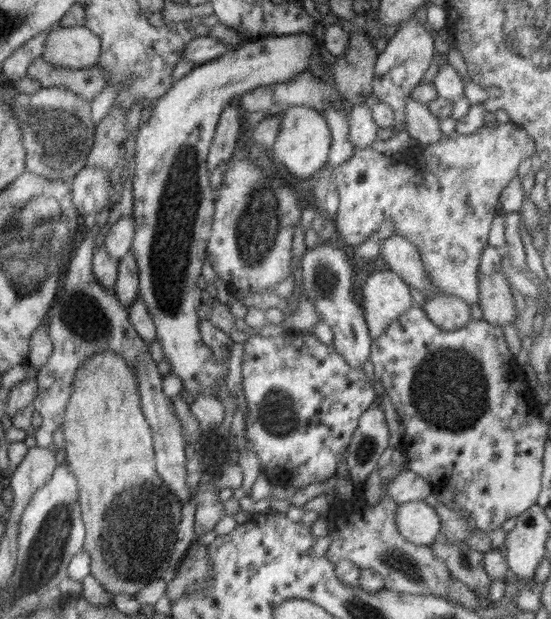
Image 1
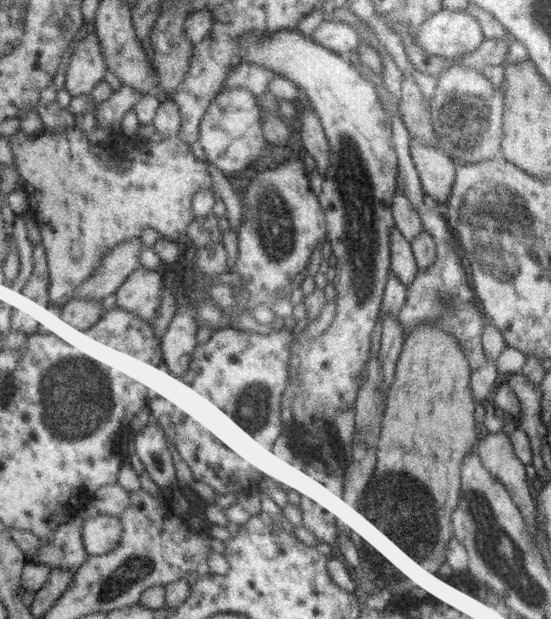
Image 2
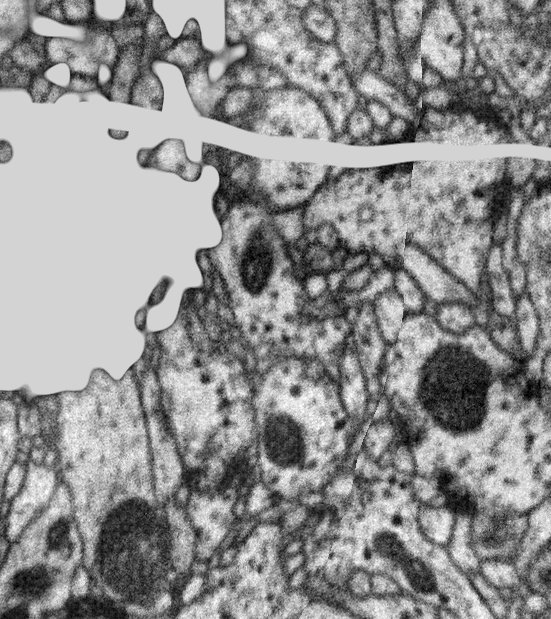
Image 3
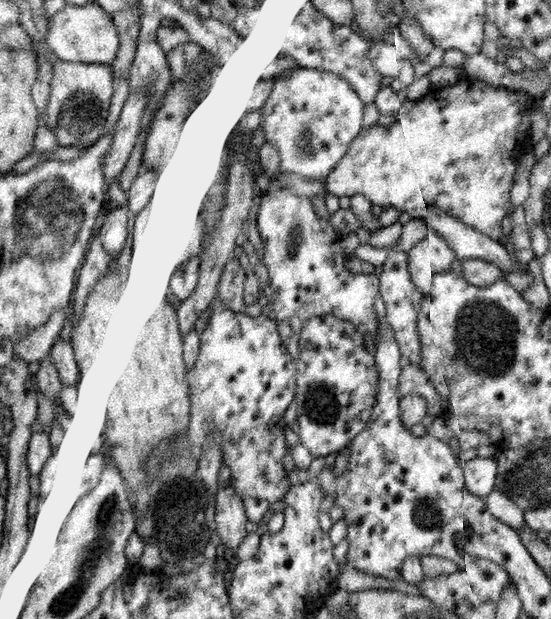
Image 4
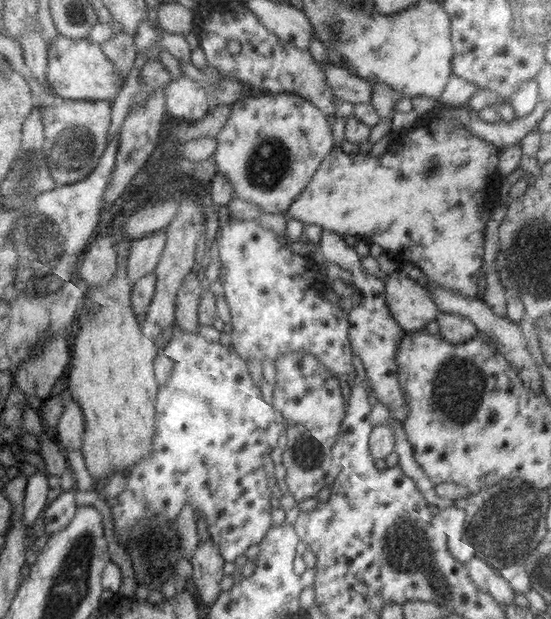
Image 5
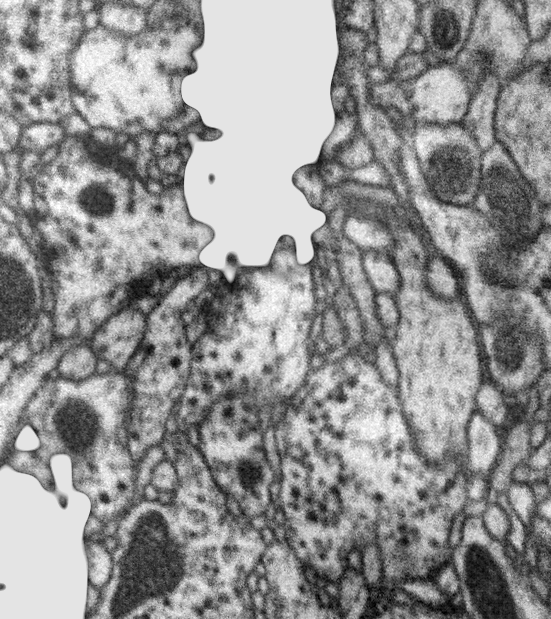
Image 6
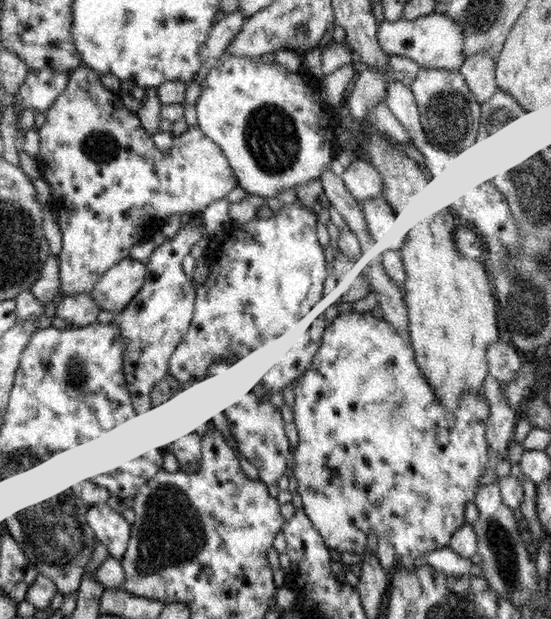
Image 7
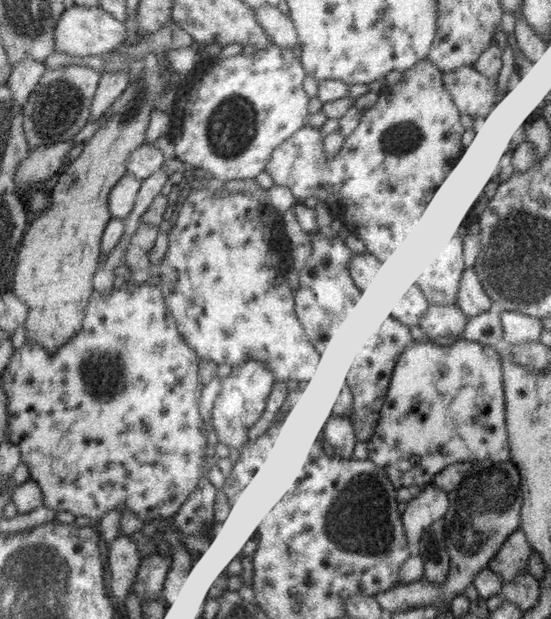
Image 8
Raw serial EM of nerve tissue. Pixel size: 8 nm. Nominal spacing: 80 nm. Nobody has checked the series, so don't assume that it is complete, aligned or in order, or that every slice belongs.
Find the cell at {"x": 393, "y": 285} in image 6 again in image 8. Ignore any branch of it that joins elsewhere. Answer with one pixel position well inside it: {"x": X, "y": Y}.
{"x": 123, "y": 197}

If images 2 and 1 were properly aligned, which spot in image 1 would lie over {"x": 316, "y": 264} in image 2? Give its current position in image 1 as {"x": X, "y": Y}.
{"x": 217, "y": 274}

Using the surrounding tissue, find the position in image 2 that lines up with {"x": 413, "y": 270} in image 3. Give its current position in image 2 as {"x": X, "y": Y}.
{"x": 119, "y": 271}

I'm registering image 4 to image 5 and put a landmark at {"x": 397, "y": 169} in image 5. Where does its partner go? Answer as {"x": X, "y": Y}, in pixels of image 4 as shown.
{"x": 429, "y": 119}

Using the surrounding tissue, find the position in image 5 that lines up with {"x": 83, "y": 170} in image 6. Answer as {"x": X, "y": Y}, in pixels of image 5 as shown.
{"x": 446, "y": 134}

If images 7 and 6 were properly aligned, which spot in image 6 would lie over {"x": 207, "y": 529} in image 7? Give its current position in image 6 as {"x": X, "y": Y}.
{"x": 187, "y": 557}

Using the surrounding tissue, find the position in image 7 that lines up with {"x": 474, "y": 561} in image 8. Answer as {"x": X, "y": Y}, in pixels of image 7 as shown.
{"x": 51, "y": 569}

